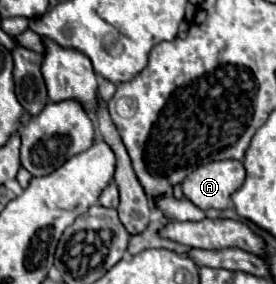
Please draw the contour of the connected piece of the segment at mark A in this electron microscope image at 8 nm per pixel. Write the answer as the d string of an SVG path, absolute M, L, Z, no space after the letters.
M220 160L198 166L182 182L184 196L202 210L226 210L230 196L244 182L244 166L238 160Z

